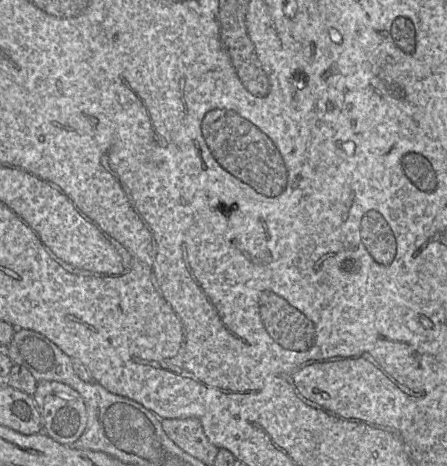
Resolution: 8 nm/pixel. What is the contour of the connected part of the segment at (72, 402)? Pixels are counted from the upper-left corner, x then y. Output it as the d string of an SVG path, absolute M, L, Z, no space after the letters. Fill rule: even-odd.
M40 381L33 398L41 416L43 432L67 445L71 445L82 435L87 424L87 411L83 397L75 389L59 381Z

